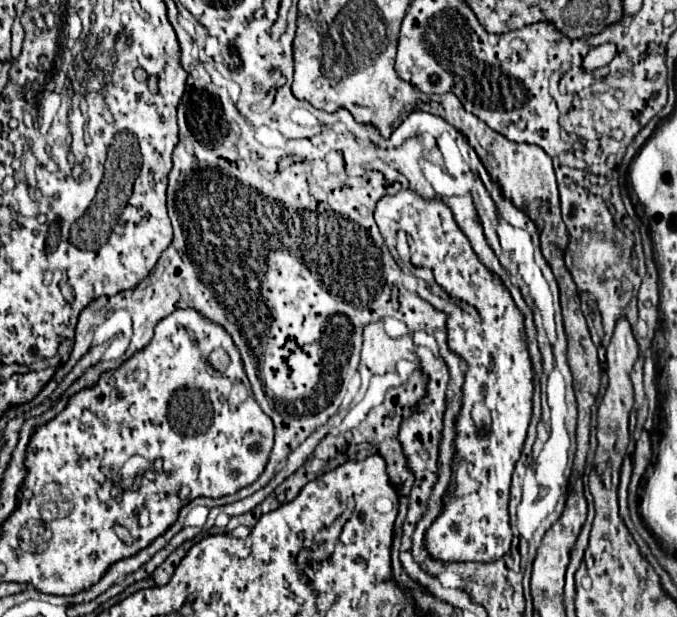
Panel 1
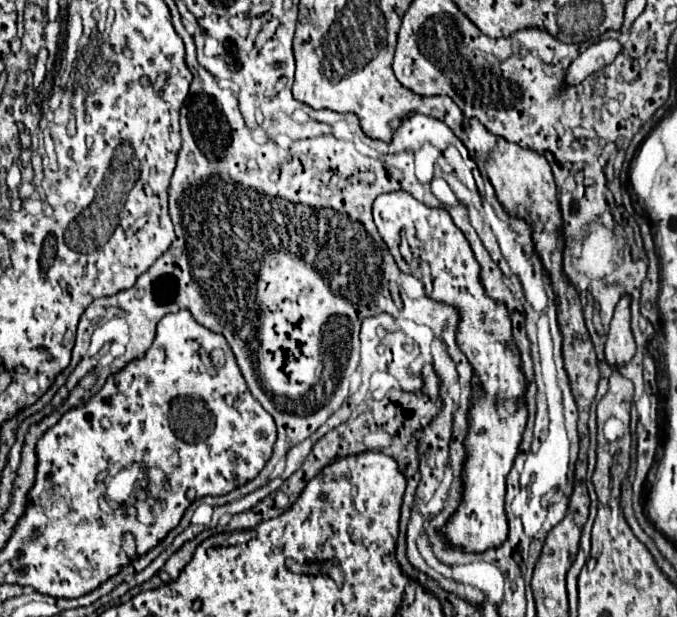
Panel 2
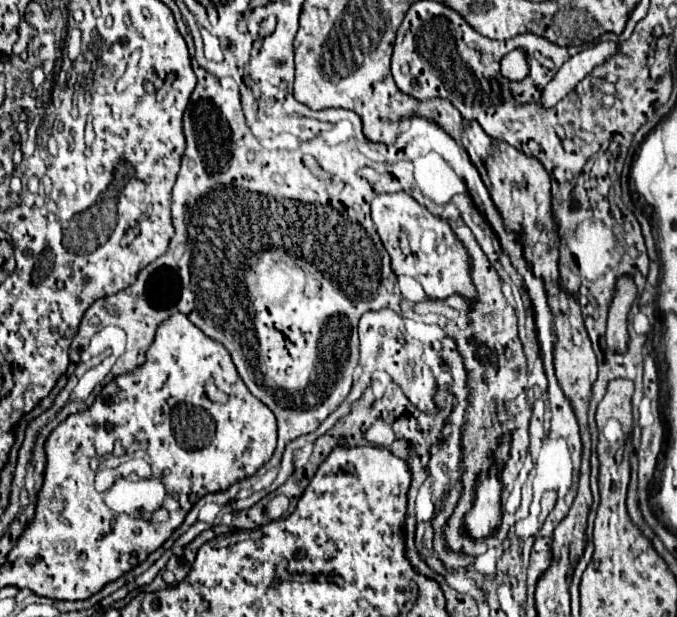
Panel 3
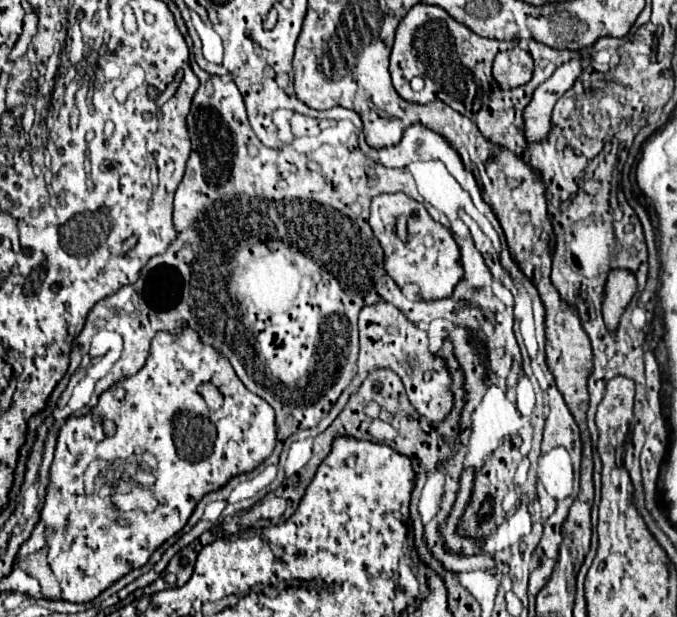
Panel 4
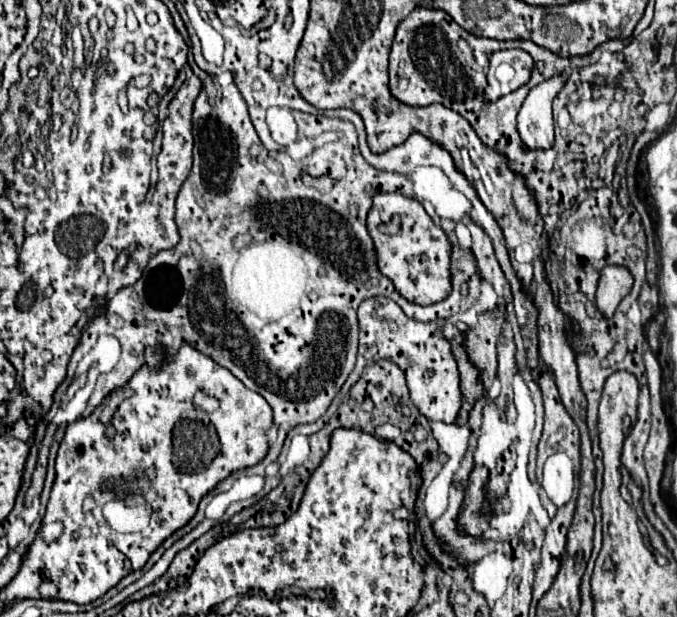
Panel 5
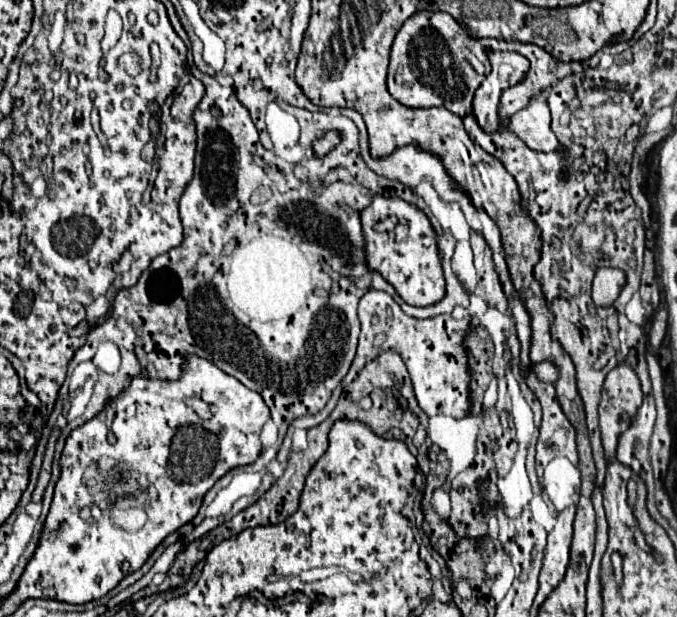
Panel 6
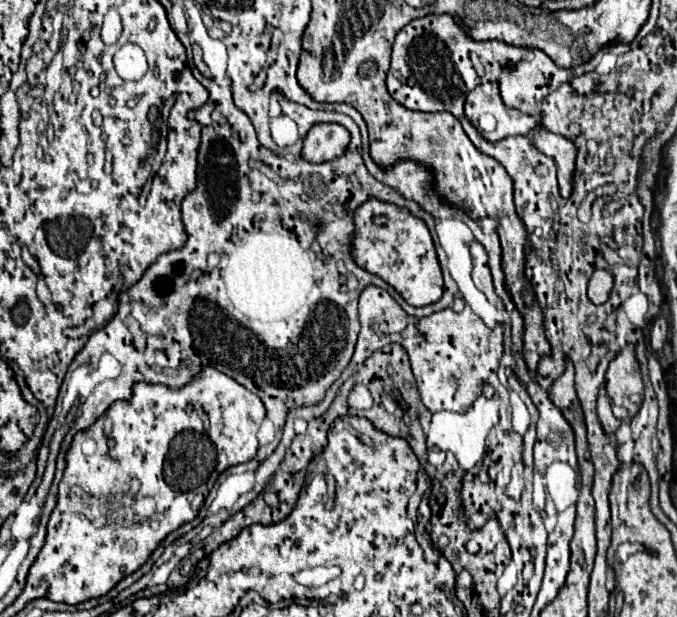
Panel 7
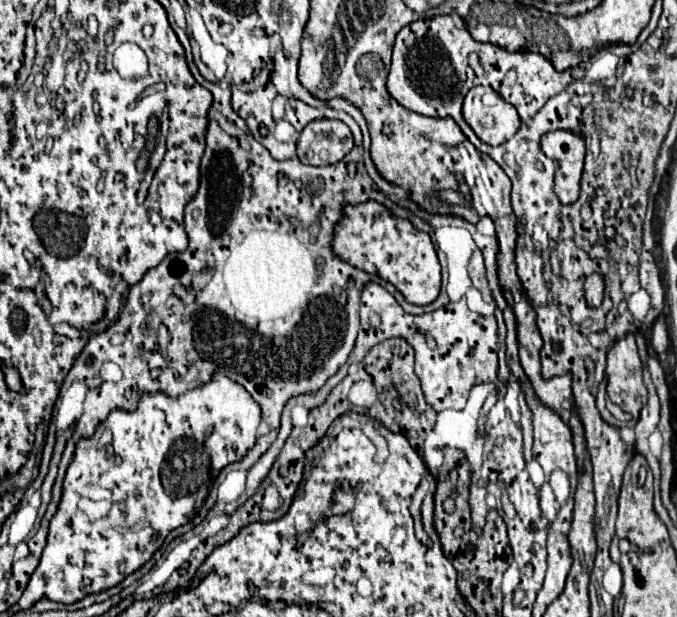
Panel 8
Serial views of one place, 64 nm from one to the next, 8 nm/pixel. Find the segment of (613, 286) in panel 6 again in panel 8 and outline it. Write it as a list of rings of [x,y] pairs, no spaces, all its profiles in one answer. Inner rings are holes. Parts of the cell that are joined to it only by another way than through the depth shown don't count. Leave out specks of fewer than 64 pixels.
[[[600,274],[588,276],[584,282],[584,298],[590,308],[598,308],[604,297],[604,280]]]

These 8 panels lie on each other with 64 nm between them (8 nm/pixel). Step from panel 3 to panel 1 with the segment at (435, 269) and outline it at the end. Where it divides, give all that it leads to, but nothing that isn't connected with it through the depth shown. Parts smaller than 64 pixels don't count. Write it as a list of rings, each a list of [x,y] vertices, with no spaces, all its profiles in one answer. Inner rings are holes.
[[[412,190],[384,196],[376,204],[376,224],[392,252],[396,230],[404,230],[408,234],[412,264],[416,268],[432,270],[434,282],[440,290],[428,288],[426,300],[450,316],[448,344],[468,364],[466,382],[462,386],[462,412],[456,422],[456,456],[466,462],[466,470],[470,478],[476,480],[478,490],[446,502],[444,514],[426,532],[428,550],[432,558],[448,562],[496,560],[512,542],[508,524],[508,488],[532,416],[534,386],[530,356],[522,332],[524,318],[500,278],[488,272],[476,258],[468,238],[442,200],[422,200]],[[476,406],[488,410],[488,426],[476,426],[484,424],[474,418]]]

